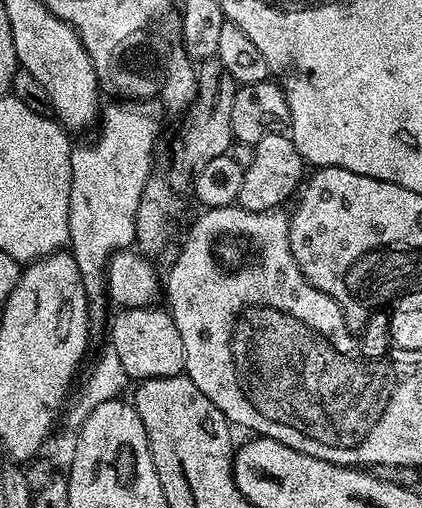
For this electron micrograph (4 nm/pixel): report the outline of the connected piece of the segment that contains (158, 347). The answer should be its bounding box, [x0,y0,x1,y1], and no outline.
[110,306,186,381]

